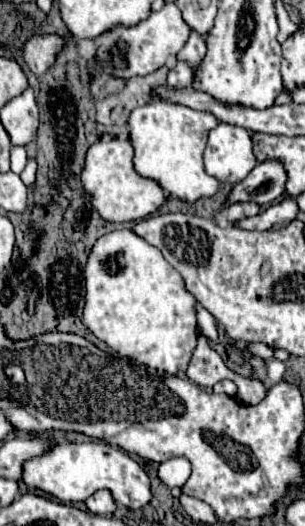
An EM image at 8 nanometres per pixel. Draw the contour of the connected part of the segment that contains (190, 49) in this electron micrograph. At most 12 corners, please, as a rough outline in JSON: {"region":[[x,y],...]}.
{"region":[[193,31],[187,45],[177,53],[191,69],[205,57],[203,37]]}

